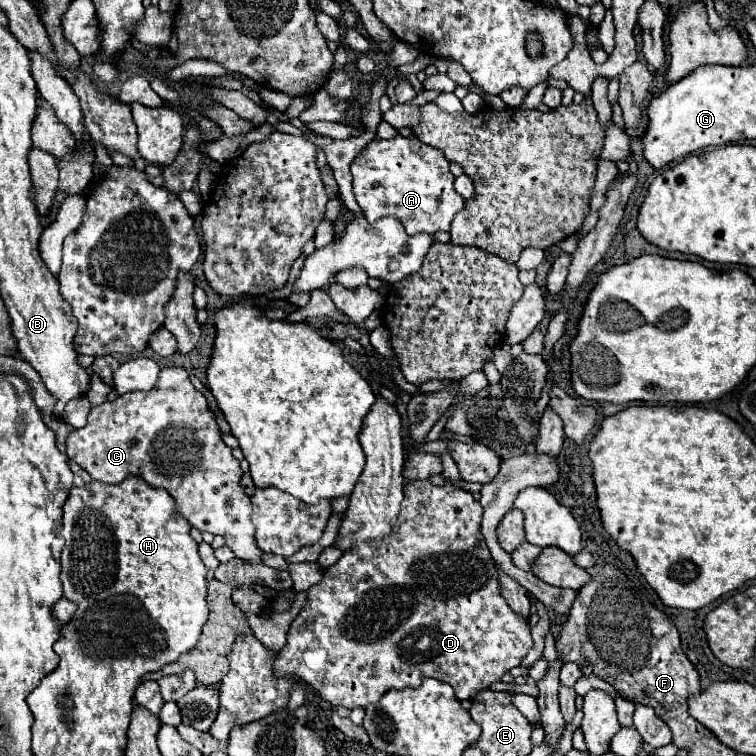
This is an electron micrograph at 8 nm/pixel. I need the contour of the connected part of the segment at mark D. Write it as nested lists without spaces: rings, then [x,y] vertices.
[[[429,480],[407,482],[403,488],[403,496],[405,498],[401,502],[401,512],[397,516],[397,522],[393,524],[391,532],[383,540],[365,542],[365,544],[349,548],[343,554],[343,558],[339,558],[333,566],[323,570],[321,582],[307,590],[307,602],[297,614],[297,618],[291,622],[291,628],[287,632],[287,644],[279,650],[273,662],[273,676],[279,678],[279,676],[295,674],[299,680],[309,684],[325,702],[353,710],[353,708],[367,708],[369,704],[377,704],[379,698],[391,688],[421,686],[423,678],[437,678],[441,682],[447,682],[453,686],[457,700],[471,700],[477,692],[487,690],[493,682],[499,682],[505,672],[521,664],[525,654],[533,646],[533,640],[531,640],[527,620],[521,614],[513,612],[509,604],[505,602],[505,598],[499,596],[497,566],[493,558],[489,556],[489,548],[479,530],[481,516],[483,516],[481,504],[469,492],[461,492],[459,488],[453,488],[451,484],[433,486]]]

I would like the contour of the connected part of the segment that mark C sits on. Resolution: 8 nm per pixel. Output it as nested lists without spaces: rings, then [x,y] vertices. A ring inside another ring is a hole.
[[[163,368],[159,372],[157,384],[149,392],[129,392],[113,402],[105,402],[101,406],[91,408],[87,424],[83,428],[73,430],[67,436],[65,446],[67,458],[77,462],[93,480],[105,484],[119,484],[129,474],[139,476],[149,486],[167,490],[175,500],[177,514],[187,518],[193,528],[197,528],[199,532],[223,536],[237,558],[245,562],[261,562],[263,550],[255,542],[255,528],[249,520],[249,496],[239,484],[243,474],[239,462],[231,456],[231,448],[225,446],[215,418],[207,408],[205,396],[195,390],[189,380],[189,374],[183,368]]]

